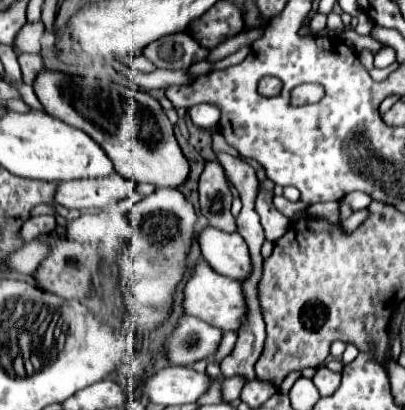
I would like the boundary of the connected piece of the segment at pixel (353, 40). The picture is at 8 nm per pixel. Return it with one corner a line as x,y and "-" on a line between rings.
353,29
345,30
339,38
346,40
346,42
348,42
348,46
352,46
352,50
356,50
356,52
359,52
362,49
368,49
372,54
376,54
378,50
382,50
382,48
384,48
384,44
382,44
382,42
374,40
372,36
359,35

